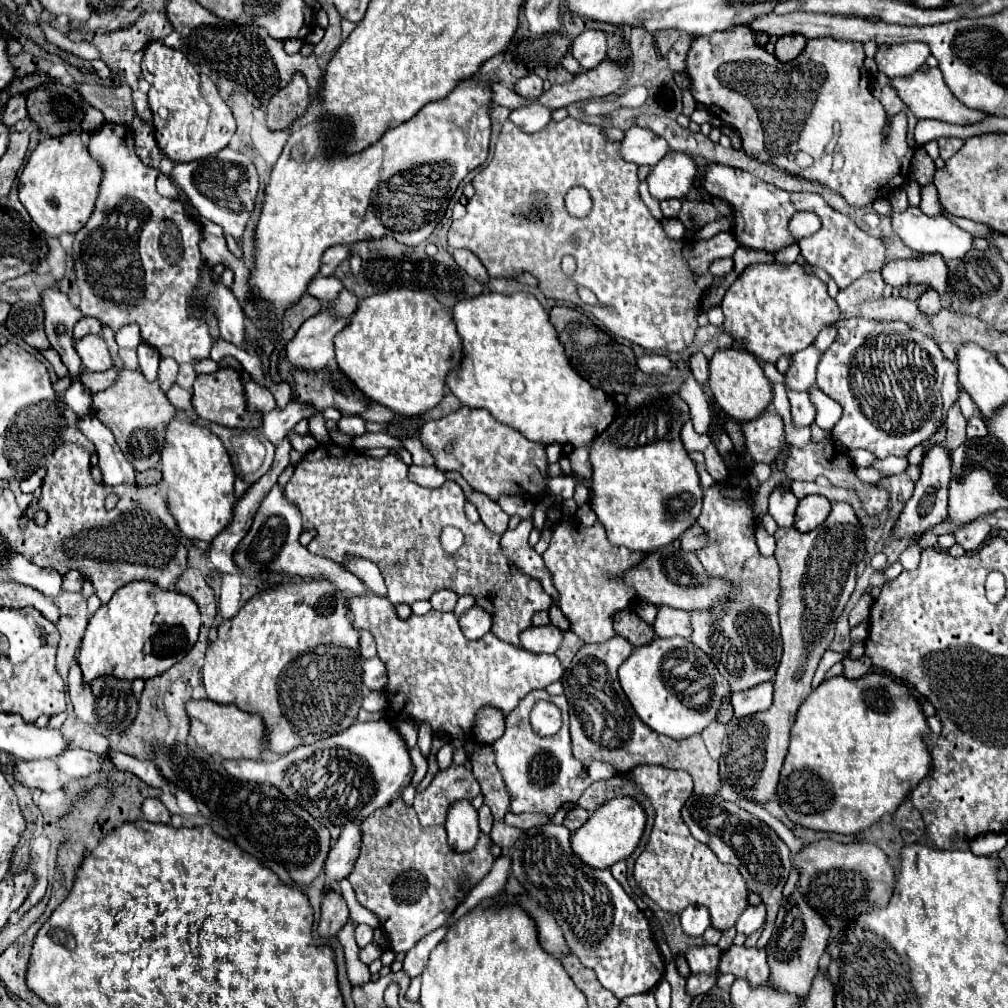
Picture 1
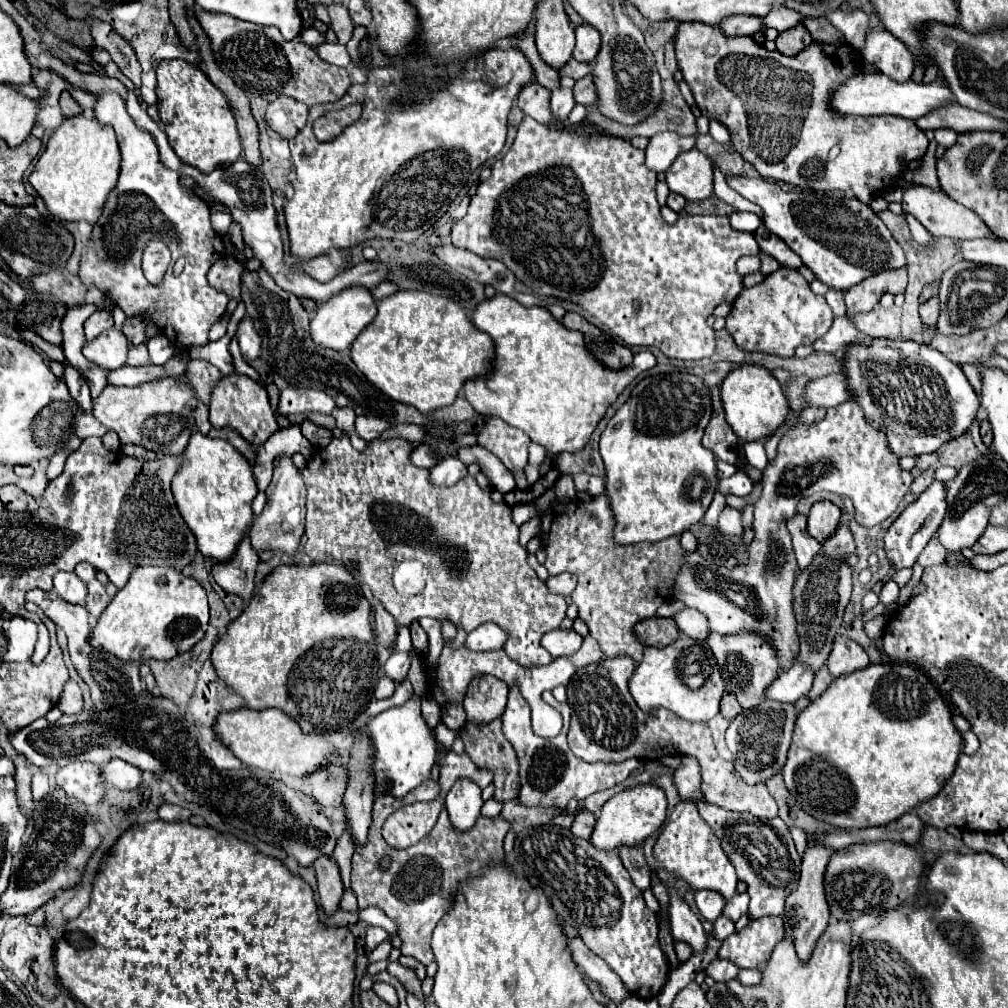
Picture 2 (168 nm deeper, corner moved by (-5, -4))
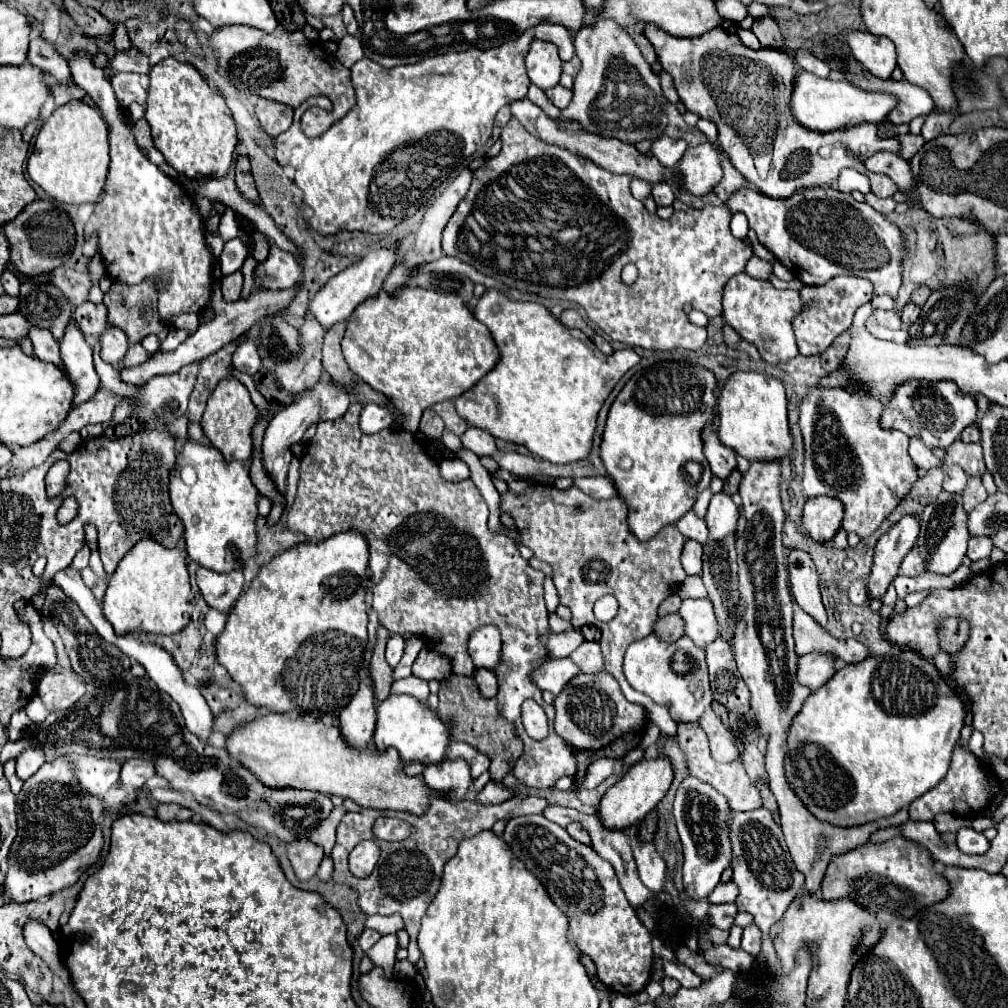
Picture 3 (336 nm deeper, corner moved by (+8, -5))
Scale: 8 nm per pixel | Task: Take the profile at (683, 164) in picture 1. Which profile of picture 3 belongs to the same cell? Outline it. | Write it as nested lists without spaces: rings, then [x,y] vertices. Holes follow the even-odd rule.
[[[708,141],[688,147],[680,163],[676,163],[676,169],[680,179],[672,185],[690,195],[706,195],[722,179],[722,167],[716,149]]]

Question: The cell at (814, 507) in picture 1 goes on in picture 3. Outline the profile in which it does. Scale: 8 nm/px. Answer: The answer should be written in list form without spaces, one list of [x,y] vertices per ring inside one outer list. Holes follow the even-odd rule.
[[[832,497],[808,499],[804,505],[802,527],[816,543],[830,541],[842,523],[842,513],[844,507],[838,499]]]

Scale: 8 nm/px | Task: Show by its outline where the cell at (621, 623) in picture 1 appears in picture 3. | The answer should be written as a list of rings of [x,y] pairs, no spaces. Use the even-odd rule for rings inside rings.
[[[674,613],[674,615],[664,615],[658,617],[656,627],[654,627],[654,635],[662,641],[676,641],[678,637],[684,635],[684,621]]]

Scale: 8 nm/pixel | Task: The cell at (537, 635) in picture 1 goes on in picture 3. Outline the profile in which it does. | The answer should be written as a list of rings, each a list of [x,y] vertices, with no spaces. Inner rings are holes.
[[[576,629],[562,631],[562,633],[548,631],[546,635],[540,635],[540,643],[546,647],[550,657],[568,657],[582,641],[584,637]]]

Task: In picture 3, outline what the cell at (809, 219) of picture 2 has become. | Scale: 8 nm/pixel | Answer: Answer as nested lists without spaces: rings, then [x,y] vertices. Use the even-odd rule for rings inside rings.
[[[746,187],[728,197],[726,207],[732,213],[742,211],[756,231],[758,241],[772,251],[788,271],[794,271],[804,285],[824,285],[836,275],[856,275],[872,281],[876,295],[898,295],[902,235],[868,203],[858,203],[852,195],[832,187],[816,187],[812,191],[794,193],[788,199],[772,199]]]

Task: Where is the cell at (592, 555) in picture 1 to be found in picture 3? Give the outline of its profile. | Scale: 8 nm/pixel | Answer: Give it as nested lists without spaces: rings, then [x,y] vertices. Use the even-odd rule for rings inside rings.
[[[536,485],[520,497],[508,491],[506,497],[502,497],[502,509],[514,517],[522,543],[532,549],[534,557],[552,567],[552,579],[558,589],[560,603],[572,611],[572,625],[594,625],[602,631],[600,647],[604,655],[604,669],[616,677],[624,697],[630,703],[644,705],[650,721],[658,725],[662,735],[676,735],[676,723],[670,719],[668,711],[628,685],[622,663],[624,651],[630,647],[630,643],[652,633],[658,619],[658,605],[676,591],[676,585],[680,587],[686,579],[686,571],[680,563],[684,545],[682,533],[674,525],[668,525],[656,537],[642,543],[630,535],[626,525],[628,509],[620,499],[614,497],[608,501],[598,501],[584,495],[576,487],[560,491],[556,487]],[[602,595],[620,597],[620,611],[608,623],[600,623],[592,615],[592,605]]]

